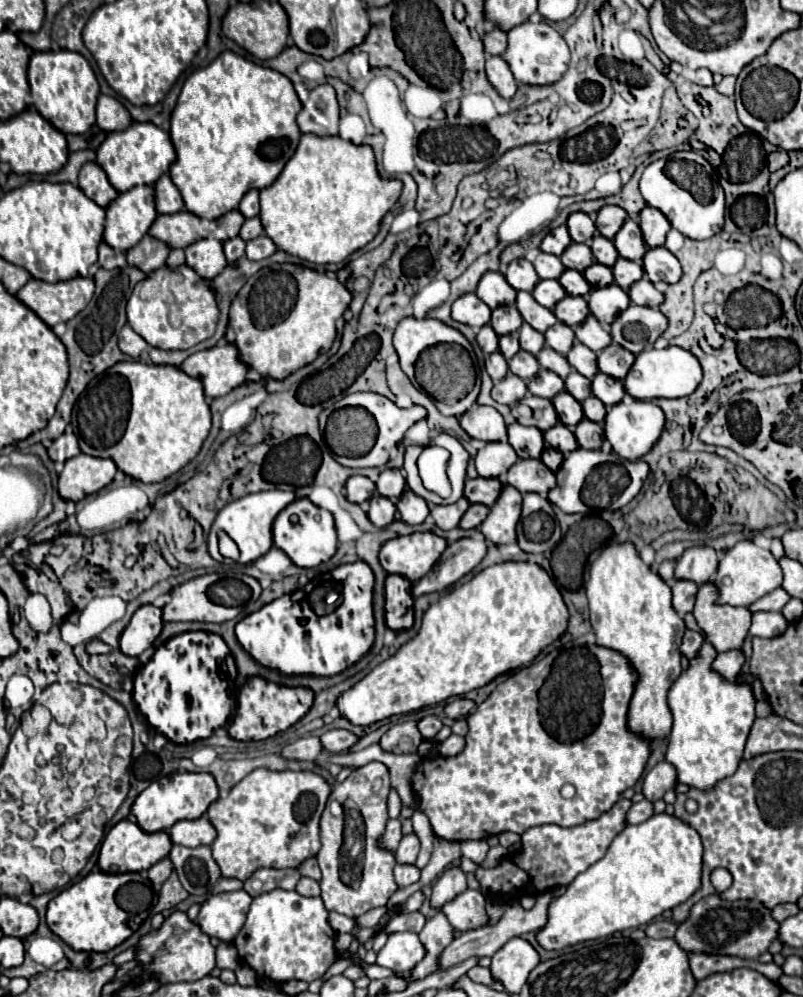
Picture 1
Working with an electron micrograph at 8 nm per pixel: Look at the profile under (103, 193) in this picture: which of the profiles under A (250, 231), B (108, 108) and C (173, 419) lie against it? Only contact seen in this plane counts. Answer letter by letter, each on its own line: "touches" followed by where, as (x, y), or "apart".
A: apart
B: apart
C: apart

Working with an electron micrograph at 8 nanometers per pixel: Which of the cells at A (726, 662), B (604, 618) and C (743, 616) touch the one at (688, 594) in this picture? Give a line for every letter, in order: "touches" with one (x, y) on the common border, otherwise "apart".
A: apart
B: touches (672, 603)
C: touches (695, 598)

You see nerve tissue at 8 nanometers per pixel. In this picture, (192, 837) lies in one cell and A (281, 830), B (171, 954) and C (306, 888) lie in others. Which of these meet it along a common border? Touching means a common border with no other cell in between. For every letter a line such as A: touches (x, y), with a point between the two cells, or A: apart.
A: touches (213, 827)
B: apart
C: apart

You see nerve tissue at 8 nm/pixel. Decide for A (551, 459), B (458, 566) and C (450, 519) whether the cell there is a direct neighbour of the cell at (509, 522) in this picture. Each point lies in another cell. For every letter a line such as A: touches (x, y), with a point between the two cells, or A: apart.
A: apart
B: touches (483, 535)
C: apart

